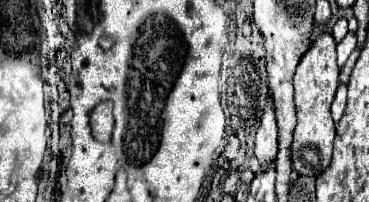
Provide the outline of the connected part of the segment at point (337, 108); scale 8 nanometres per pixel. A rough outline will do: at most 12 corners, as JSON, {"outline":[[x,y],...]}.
{"outline":[[338,85],[332,119],[340,121],[346,107],[346,85]]}

